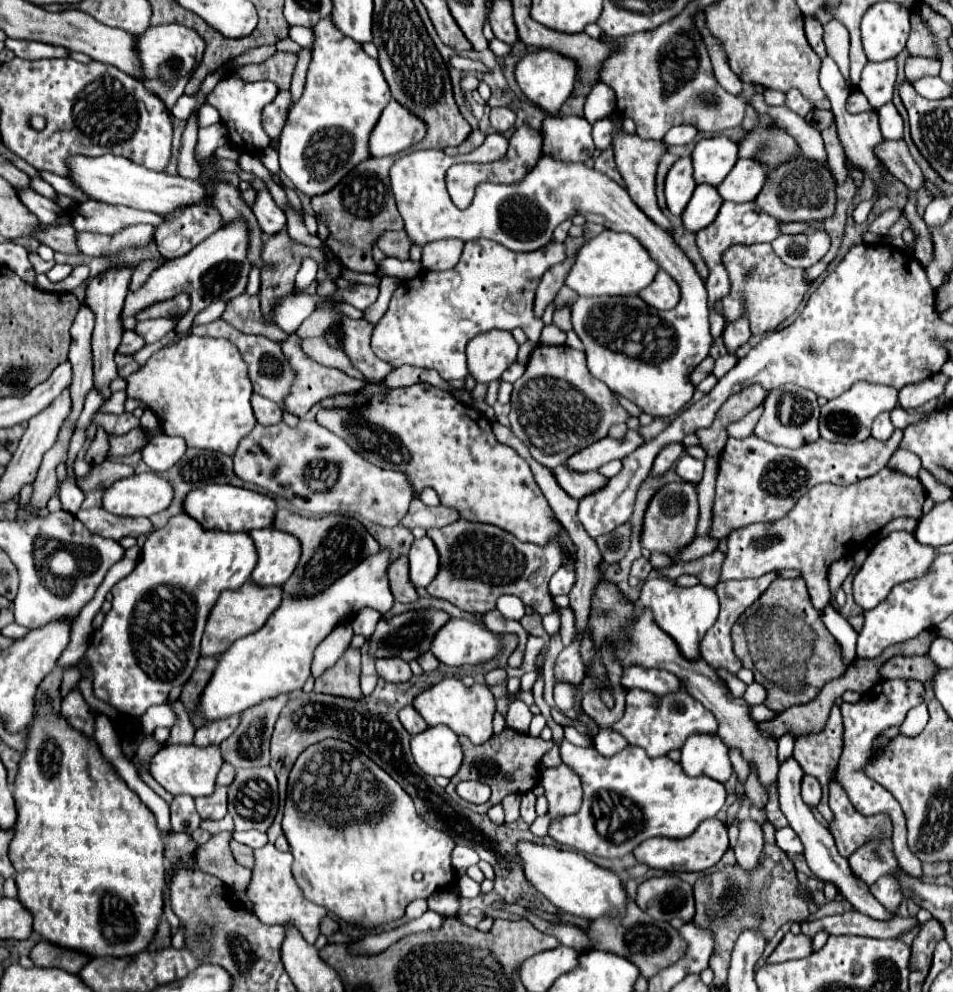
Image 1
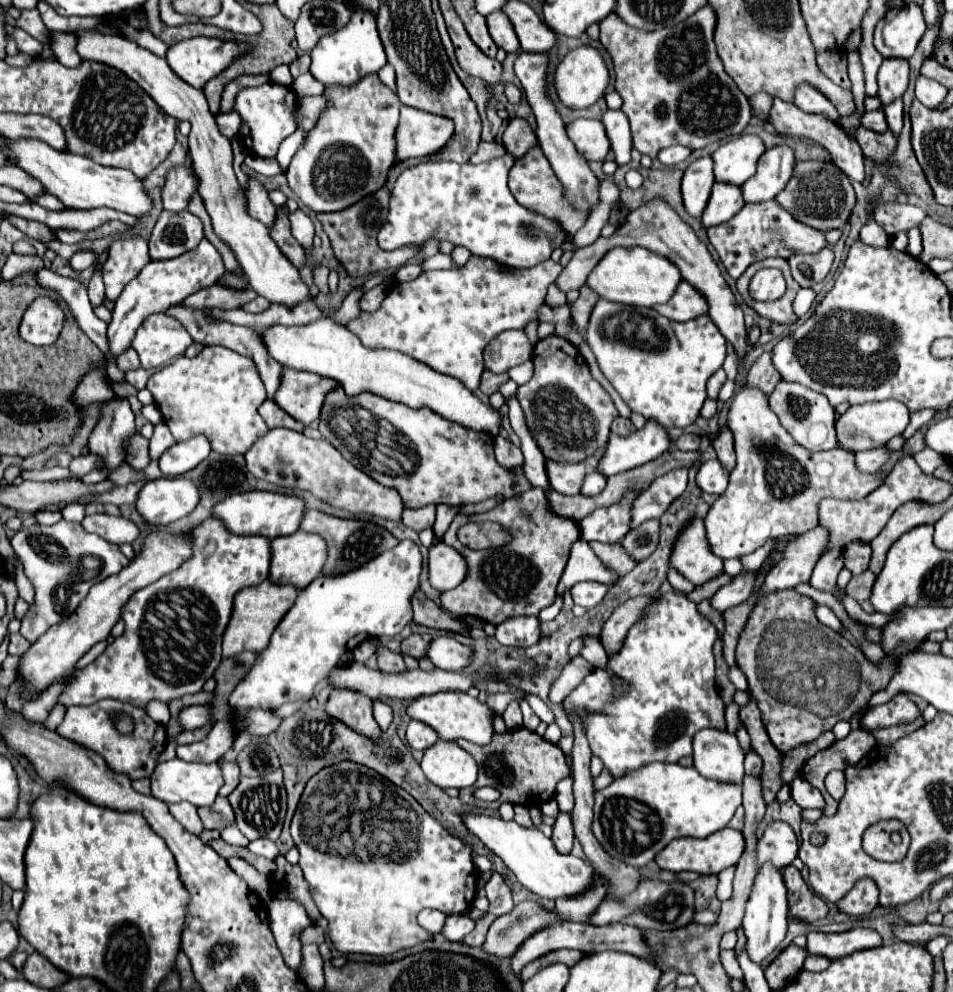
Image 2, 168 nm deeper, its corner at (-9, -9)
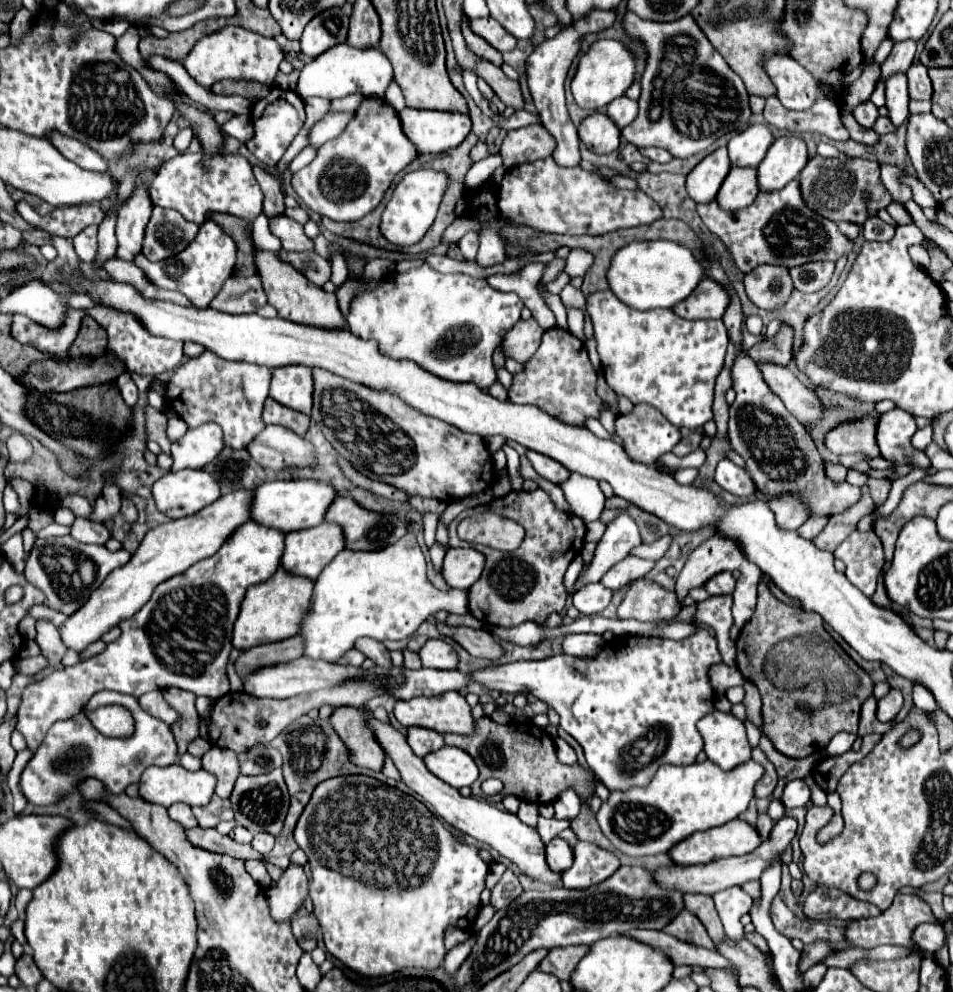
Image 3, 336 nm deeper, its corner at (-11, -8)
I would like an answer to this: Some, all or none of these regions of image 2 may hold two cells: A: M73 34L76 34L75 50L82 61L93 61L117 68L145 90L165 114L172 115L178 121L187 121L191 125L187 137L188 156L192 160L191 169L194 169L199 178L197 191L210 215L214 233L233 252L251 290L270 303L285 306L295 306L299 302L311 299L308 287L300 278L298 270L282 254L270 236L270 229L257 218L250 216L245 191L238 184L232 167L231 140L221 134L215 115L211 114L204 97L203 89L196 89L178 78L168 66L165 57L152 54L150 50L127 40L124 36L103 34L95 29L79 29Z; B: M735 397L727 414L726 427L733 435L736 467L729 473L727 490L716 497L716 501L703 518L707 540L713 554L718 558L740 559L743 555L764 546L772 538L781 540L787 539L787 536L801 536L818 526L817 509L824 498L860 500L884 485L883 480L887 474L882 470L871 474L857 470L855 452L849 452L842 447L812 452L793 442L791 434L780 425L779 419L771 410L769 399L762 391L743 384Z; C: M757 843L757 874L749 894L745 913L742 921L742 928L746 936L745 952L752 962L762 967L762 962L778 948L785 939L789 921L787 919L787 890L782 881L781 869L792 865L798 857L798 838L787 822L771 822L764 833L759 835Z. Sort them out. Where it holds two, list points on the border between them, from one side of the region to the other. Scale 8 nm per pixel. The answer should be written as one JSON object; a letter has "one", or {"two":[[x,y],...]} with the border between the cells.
{"A":"one","B":"one","C":{"two":[[758,868],[765,861],[769,860],[780,869]]}}

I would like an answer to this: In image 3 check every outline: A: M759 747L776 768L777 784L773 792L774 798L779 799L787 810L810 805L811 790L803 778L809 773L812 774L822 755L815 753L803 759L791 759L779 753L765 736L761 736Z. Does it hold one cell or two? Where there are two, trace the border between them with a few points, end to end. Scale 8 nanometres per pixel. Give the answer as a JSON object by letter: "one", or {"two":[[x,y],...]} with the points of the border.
{"A":{"two":[[802,779],[794,778],[790,780],[783,787],[779,798]]}}

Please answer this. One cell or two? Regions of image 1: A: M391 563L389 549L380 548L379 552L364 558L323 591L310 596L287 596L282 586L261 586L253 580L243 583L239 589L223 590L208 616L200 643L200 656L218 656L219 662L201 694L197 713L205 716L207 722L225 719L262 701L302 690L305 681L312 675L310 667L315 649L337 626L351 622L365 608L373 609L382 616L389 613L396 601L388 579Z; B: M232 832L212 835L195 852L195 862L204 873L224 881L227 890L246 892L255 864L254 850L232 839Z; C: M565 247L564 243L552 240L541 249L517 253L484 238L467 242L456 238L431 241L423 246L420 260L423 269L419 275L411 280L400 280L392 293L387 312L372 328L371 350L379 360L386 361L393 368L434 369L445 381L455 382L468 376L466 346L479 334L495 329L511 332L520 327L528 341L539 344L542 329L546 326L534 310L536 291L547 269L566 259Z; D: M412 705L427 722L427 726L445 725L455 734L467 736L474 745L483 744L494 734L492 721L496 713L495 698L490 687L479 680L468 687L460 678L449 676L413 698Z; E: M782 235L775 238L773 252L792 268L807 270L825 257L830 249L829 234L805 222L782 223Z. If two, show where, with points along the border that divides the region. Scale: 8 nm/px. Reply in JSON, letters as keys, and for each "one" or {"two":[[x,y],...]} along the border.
{"A":{"two":[[284,595],[280,603],[258,629],[237,638],[218,656]]},"B":{"two":[[231,847],[234,858],[242,866],[251,869]]},"C":{"two":[[464,242],[459,259],[451,268],[445,270],[423,269]]},"D":"one","E":{"two":[[813,228],[803,233],[782,234]]}}

